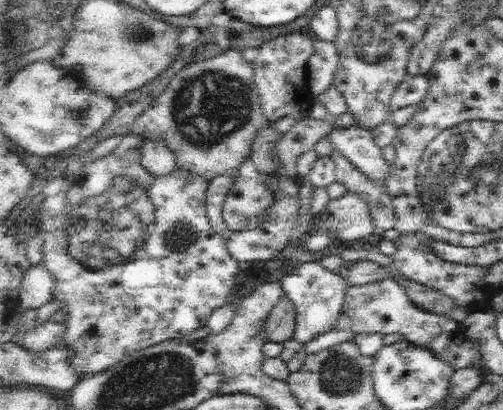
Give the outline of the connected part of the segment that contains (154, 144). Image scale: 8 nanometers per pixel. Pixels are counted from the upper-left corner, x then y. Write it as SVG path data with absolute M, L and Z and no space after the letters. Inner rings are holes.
M166 139L146 141L142 164L150 174L156 177L170 175L180 170L177 155Z

